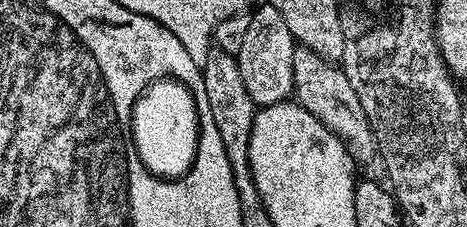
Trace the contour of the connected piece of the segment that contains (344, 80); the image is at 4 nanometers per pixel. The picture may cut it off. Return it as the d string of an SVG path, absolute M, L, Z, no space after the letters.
M296 48L292 63L295 84L293 93L299 104L306 107L326 129L346 142L356 158L374 154L377 142L373 126L357 99L357 91L353 91L350 76L345 75L344 70L342 73L338 64L323 60L311 49Z

